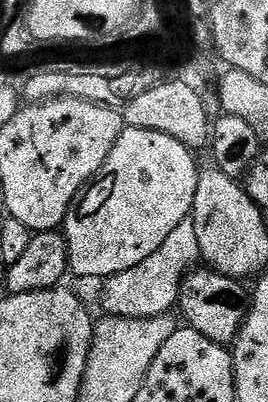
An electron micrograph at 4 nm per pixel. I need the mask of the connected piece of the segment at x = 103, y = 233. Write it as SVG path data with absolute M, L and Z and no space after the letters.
M125 126L118 141L114 141L114 149L110 149L110 157L106 157L96 178L88 184L78 201L68 208L64 218L62 234L68 243L71 274L105 281L141 264L146 257L157 252L166 237L192 214L194 193L200 180L196 159L192 155L195 155L193 148L166 133Z

